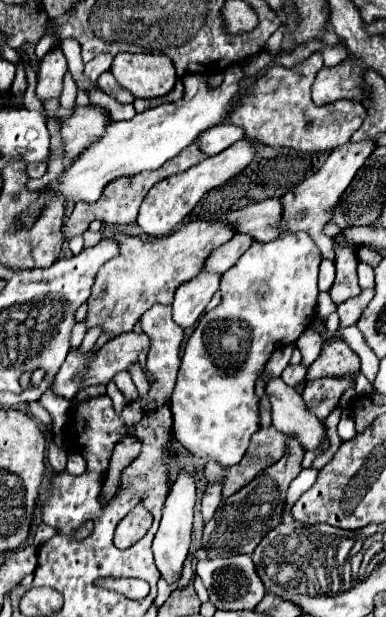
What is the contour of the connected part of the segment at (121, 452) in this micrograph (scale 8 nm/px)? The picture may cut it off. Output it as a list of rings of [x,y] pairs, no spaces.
[[[126,436],[122,442],[116,444],[114,454],[112,454],[112,460],[110,460],[110,470],[108,470],[108,476],[106,476],[106,482],[104,482],[104,492],[102,492],[104,498],[112,496],[112,494],[116,492],[120,472],[122,472],[124,466],[128,466],[138,454],[140,454],[140,440],[136,440],[136,438],[132,438],[132,436]]]

